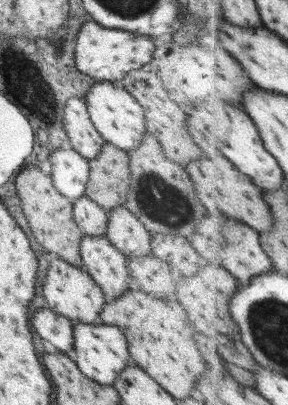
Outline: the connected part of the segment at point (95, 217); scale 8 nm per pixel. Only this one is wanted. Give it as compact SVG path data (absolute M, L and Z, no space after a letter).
M85 194L72 203L71 214L84 236L99 237L106 234L106 211Z

